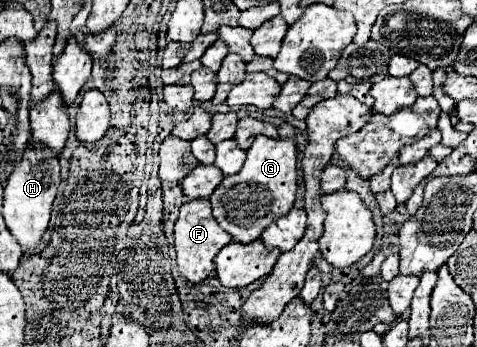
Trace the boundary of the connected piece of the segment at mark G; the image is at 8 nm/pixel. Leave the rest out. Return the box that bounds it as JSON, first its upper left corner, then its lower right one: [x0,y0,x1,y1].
[211,136,297,244]

